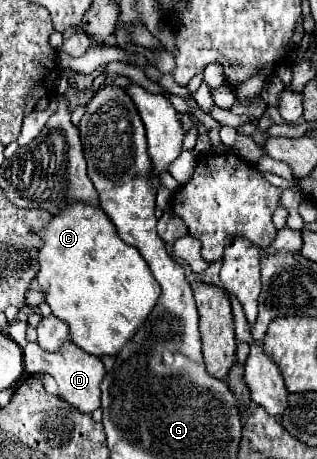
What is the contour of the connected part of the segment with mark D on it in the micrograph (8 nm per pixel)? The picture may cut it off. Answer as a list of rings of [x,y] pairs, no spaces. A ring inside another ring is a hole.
[[[66,342],[62,348],[58,348],[58,352],[46,352],[42,350],[38,344],[26,344],[22,348],[24,354],[24,368],[28,370],[42,370],[48,372],[56,382],[58,382],[58,394],[72,404],[74,408],[78,408],[84,414],[92,414],[96,408],[100,408],[100,380],[104,378],[106,370],[100,358],[94,358],[90,354],[86,354],[84,350],[80,350],[76,344]]]

